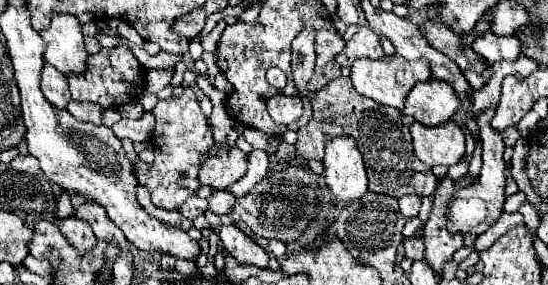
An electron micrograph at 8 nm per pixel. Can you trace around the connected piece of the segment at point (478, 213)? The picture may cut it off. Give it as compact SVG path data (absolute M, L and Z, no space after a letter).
M490 108L490 110L482 112L476 118L476 124L480 128L480 142L482 142L482 170L478 174L478 180L474 184L466 186L464 190L454 192L452 202L448 204L448 212L446 212L448 230L454 232L454 234L456 232L460 232L460 234L470 232L474 236L484 234L500 218L500 212L502 212L502 206L504 206L504 200L506 200L506 196L504 196L506 180L504 180L504 160L502 160L502 152L504 152L506 146L502 142L500 132L496 132L490 126L490 120L494 116L494 110L496 108Z

